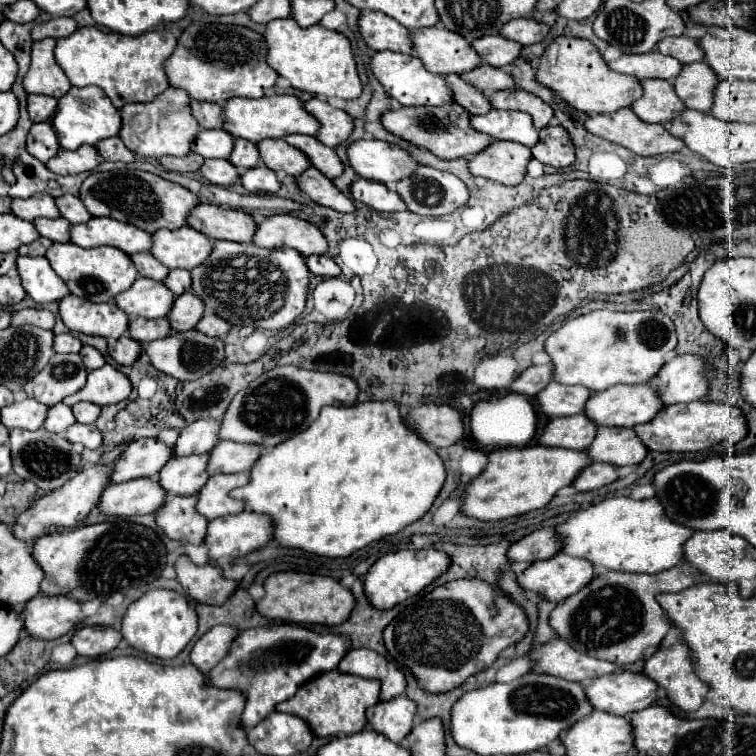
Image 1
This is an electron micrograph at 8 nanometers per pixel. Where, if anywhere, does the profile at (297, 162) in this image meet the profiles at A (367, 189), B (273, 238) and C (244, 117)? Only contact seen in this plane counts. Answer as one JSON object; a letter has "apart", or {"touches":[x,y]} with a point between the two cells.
{"A":"apart","B":"apart","C":{"touches":[271,138]}}

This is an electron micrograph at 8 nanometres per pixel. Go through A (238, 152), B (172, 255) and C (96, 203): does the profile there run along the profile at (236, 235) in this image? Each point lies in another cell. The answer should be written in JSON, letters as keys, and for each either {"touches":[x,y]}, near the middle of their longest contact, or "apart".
{"A":"apart","B":{"touches":[200,231]},"C":{"touches":[190,212]}}

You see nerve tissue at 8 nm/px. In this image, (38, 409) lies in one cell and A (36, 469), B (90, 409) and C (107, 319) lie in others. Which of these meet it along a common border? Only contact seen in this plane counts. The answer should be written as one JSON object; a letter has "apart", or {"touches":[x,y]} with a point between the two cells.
{"A":{"touches":[26,429]},"B":"apart","C":"apart"}

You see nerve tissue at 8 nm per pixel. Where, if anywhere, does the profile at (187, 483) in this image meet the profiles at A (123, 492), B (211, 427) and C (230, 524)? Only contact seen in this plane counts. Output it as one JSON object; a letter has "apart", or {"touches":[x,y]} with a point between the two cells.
{"A":{"touches":[161,487]},"B":{"touches":[189,455]},"C":"apart"}

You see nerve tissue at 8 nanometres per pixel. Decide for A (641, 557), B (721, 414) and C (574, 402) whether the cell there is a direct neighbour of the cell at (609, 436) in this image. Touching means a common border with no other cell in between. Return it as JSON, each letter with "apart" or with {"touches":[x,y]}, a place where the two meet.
{"A":"apart","B":{"touches":[638,438]},"C":"apart"}

